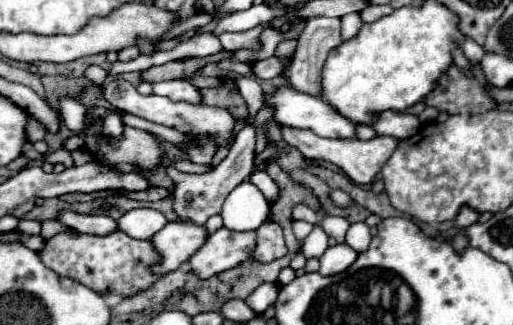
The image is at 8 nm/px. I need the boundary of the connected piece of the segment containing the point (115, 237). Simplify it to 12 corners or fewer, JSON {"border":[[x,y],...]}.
{"border":[[69,229],[39,257],[59,277],[123,299],[161,263],[149,239]]}

